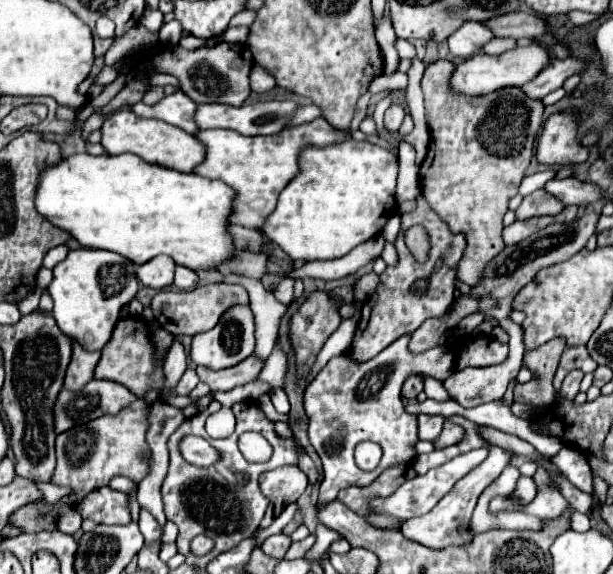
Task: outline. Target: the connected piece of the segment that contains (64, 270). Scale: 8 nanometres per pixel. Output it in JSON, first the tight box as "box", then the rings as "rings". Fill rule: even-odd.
{"box":[18,249,138,351],"rings":[[[74,249],[68,257],[54,267],[54,279],[47,288],[36,287],[26,299],[18,305],[22,315],[29,314],[39,306],[44,291],[52,295],[54,309],[52,315],[58,327],[78,341],[86,351],[102,351],[110,341],[114,325],[120,317],[120,309],[128,303],[138,291],[138,279],[134,271],[134,263],[122,259],[122,255],[114,255],[104,249]]]}

